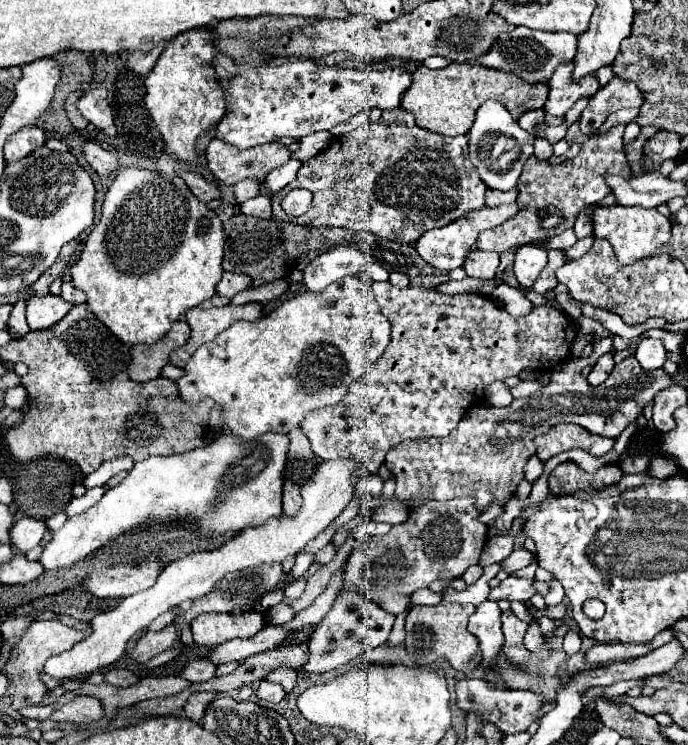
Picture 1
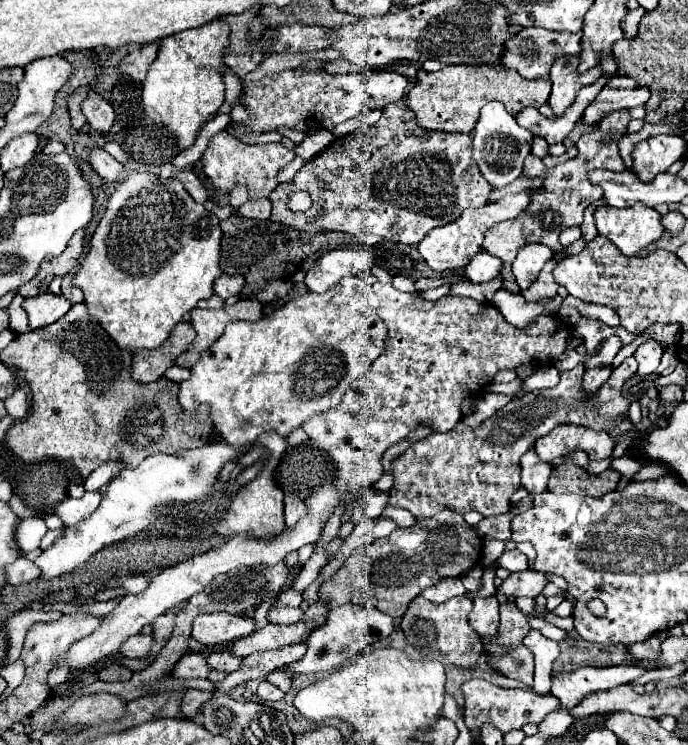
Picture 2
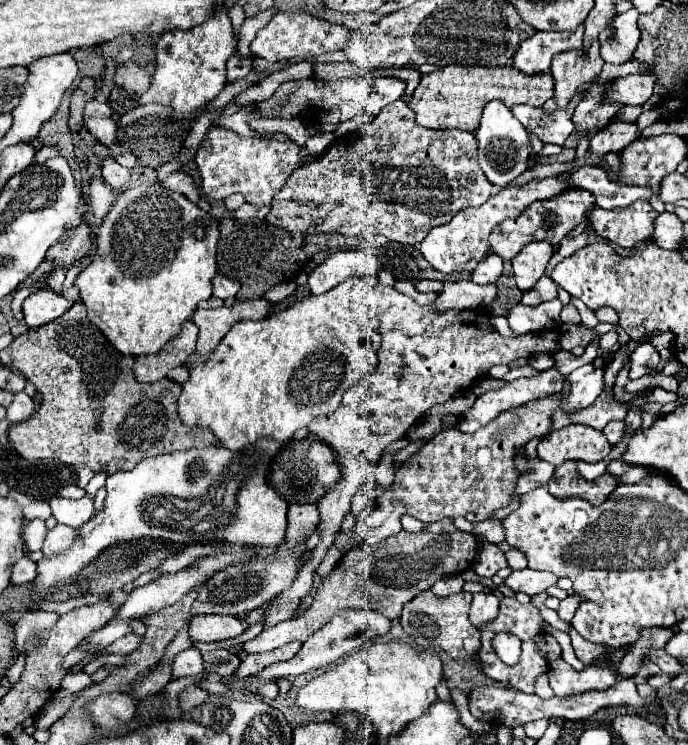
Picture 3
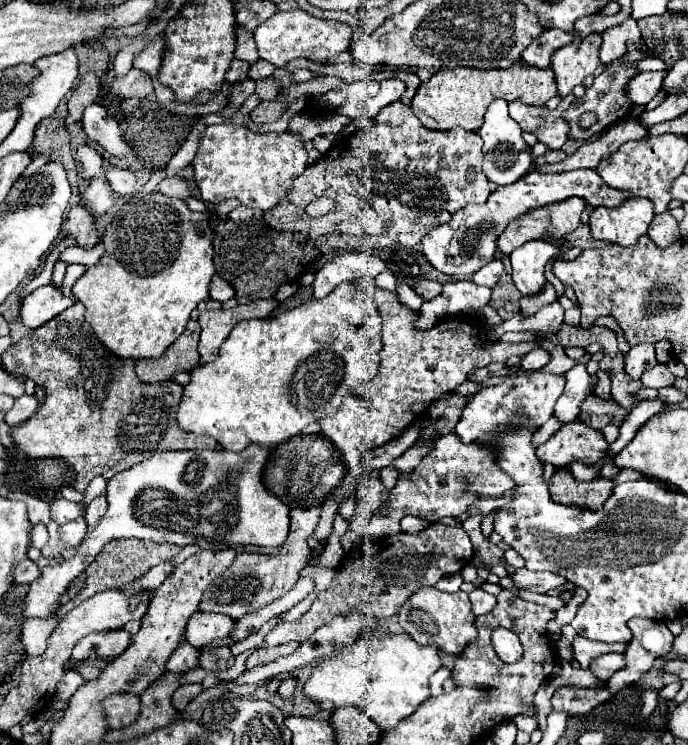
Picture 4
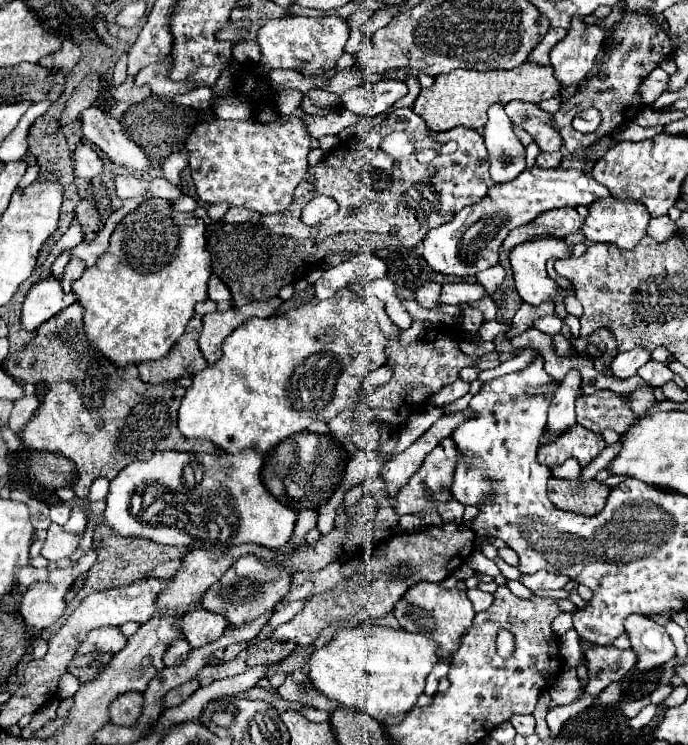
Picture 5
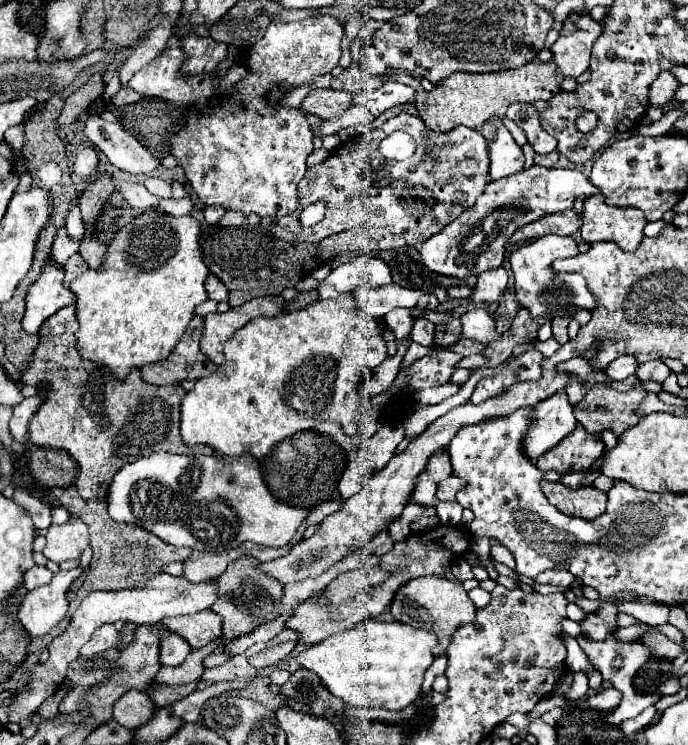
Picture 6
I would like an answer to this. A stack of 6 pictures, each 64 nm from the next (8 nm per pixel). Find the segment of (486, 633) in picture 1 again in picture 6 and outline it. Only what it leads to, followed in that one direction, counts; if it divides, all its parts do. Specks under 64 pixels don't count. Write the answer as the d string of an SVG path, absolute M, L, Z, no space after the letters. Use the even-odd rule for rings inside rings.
M478 586L478 588L474 588L474 590L470 590L470 592L468 592L468 596L470 596L470 600L474 602L474 606L476 606L476 608L484 608L484 606L490 602L490 592L482 590L480 586Z

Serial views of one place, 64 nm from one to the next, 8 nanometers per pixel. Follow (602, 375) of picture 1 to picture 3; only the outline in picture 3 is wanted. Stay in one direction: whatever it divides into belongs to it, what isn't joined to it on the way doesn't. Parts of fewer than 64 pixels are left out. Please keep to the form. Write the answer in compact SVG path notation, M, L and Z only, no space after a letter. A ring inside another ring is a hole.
M586 364L586 366L580 366L576 368L572 374L568 374L568 382L570 382L570 394L564 396L564 406L562 410L566 414L572 414L580 408L586 408L590 406L598 394L602 392L602 372L604 370L596 370L594 366Z

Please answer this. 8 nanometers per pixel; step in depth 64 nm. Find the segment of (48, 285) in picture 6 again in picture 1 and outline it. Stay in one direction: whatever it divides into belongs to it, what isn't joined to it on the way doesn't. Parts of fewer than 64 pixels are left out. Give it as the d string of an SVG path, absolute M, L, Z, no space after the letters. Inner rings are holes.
M32 296L26 300L26 318L28 318L28 326L30 330L44 330L54 326L56 322L60 322L68 310L72 308L70 302L66 302L62 296Z

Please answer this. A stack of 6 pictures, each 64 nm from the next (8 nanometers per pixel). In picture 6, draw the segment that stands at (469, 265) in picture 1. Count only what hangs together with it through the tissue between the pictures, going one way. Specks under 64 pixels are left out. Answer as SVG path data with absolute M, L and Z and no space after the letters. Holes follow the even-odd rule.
M504 268L488 270L486 274L478 276L478 282L468 296L468 302L486 302L486 304L498 304L508 284L508 272Z

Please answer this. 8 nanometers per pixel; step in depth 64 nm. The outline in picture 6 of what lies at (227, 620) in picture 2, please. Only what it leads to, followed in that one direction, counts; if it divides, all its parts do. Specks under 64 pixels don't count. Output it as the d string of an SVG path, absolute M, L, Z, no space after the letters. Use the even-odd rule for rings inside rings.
M212 610L196 612L190 616L164 618L160 624L166 626L170 632L182 636L194 650L220 638L220 616L214 614Z

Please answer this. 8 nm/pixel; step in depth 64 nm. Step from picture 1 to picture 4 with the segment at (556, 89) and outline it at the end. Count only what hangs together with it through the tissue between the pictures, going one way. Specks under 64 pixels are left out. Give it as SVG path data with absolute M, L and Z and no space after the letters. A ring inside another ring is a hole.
M578 32L574 40L552 54L552 70L556 74L558 94L560 98L568 96L574 86L582 84L582 80L598 68L598 50L602 44L602 36L598 32L582 38Z

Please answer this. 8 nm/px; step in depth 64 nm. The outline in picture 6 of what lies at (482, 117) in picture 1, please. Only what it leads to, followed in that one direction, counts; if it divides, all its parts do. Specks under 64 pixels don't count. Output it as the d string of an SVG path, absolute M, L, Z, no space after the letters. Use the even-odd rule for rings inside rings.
M492 118L492 122L496 126L496 140L490 146L490 178L496 180L514 174L516 170L522 170L524 154L510 132L504 128L502 120Z

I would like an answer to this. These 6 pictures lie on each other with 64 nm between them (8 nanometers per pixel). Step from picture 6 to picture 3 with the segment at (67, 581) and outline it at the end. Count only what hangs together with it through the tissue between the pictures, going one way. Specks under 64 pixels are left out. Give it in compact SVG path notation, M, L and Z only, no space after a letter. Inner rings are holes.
M258 440L240 452L232 452L224 446L210 446L204 450L192 448L182 452L160 454L154 458L144 458L136 468L108 476L106 480L108 496L106 496L104 510L80 528L70 550L48 560L42 558L38 562L38 576L34 580L34 596L30 602L30 610L40 610L40 606L50 596L48 594L50 588L78 574L102 550L122 540L128 542L138 538L152 538L152 540L164 540L174 544L230 542L230 544L244 544L244 546L280 546L286 534L288 504L266 482L268 466L276 456L276 450L280 450L280 446L282 444L276 440Z

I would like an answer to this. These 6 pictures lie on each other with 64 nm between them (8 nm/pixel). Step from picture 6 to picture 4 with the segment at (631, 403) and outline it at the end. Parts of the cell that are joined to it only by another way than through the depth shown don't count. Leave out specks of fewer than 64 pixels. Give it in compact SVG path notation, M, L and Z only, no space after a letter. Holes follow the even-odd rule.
M588 396L580 404L580 422L594 430L602 430L608 424L622 424L628 416L628 410L616 404L616 400L602 400L598 396Z

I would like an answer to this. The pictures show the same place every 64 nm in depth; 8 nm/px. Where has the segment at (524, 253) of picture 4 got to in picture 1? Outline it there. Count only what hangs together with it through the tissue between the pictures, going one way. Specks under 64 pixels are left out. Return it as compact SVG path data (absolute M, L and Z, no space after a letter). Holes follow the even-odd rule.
M536 244L520 246L520 250L516 252L516 258L514 258L514 274L522 288L530 288L534 284L534 280L538 278L538 274L544 270L544 266L548 262L546 254L548 252Z

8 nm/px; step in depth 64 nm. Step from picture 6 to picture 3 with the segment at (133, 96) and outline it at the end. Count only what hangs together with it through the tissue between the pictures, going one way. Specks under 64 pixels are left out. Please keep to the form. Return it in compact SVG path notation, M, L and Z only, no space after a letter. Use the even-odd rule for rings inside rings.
M132 60L130 64L116 70L114 82L116 82L116 86L124 88L126 92L142 96L148 90L150 82L152 82L152 74L154 74L154 68L136 66L136 60Z

